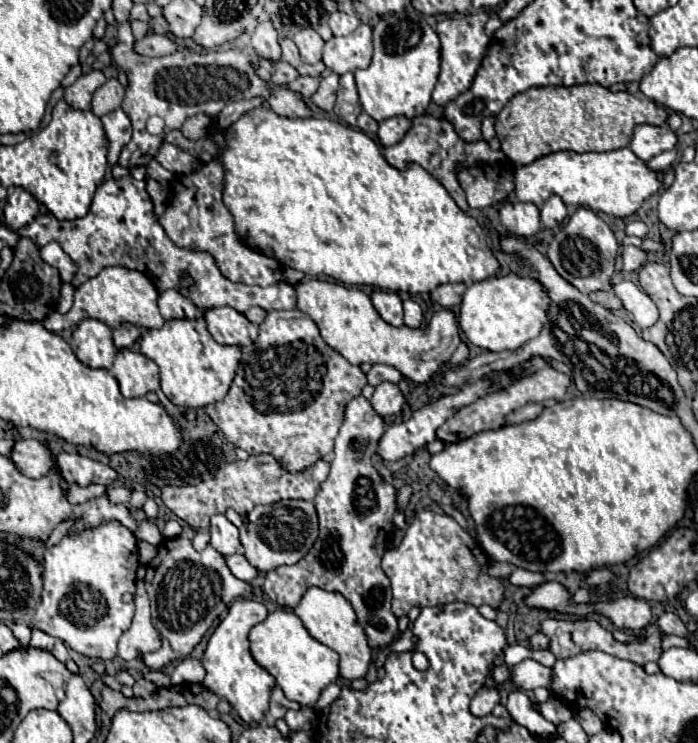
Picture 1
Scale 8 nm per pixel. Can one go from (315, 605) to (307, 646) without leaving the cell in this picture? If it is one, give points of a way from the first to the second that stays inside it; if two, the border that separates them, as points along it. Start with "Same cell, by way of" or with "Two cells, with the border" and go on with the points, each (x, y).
Two cells, with the border (293, 609), (296, 616), (304, 623), (306, 630), (308, 630), (312, 638), (338, 653), (340, 680)

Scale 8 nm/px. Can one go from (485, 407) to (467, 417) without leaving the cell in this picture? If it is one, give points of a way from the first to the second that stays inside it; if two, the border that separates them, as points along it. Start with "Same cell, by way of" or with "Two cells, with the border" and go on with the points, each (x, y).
Same cell, by way of (473, 406)

